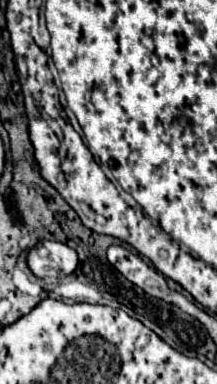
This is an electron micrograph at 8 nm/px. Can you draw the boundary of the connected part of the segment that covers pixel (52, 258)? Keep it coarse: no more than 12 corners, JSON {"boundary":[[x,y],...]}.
{"boundary":[[40,241],[28,267],[40,279],[60,279],[80,265],[58,241]]}

